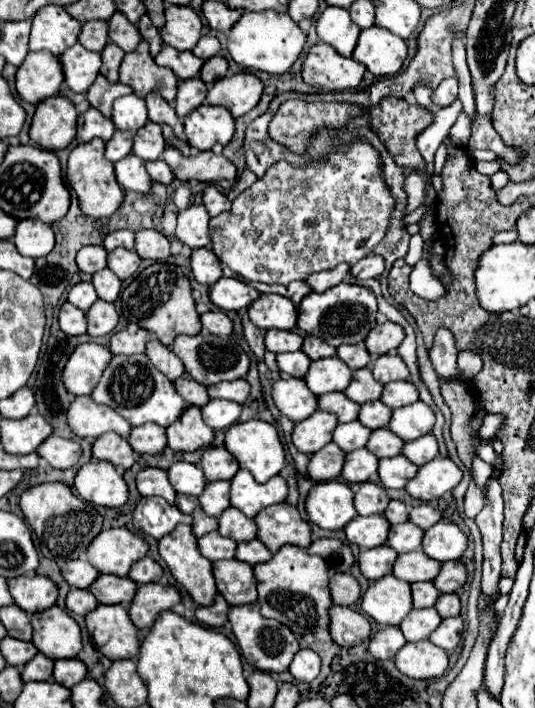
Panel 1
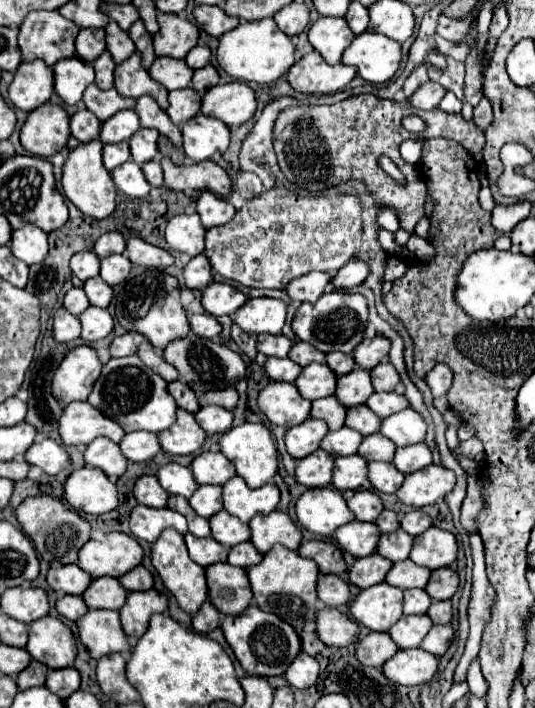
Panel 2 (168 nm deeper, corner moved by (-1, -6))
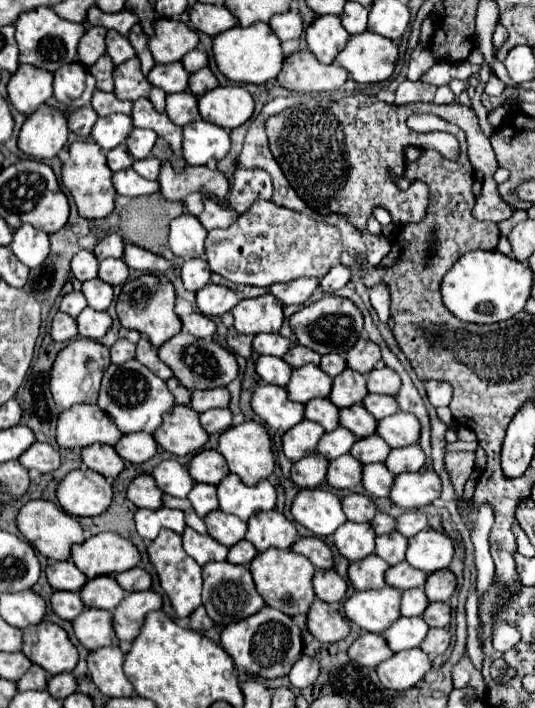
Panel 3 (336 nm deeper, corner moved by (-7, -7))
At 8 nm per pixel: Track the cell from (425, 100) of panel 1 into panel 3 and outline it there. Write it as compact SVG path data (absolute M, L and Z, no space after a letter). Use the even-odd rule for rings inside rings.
M417 44L415 50L411 52L411 58L409 58L409 70L407 70L407 78L409 80L417 80L423 72L427 72L431 66L435 64L435 60L431 58L431 52L427 46L421 46Z

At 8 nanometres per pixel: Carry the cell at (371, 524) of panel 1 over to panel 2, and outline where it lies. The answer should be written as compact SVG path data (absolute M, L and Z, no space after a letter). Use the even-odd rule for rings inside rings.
M351 521L335 531L335 539L339 547L353 557L367 557L375 553L377 543L381 539L381 531L375 523L363 523L363 521Z

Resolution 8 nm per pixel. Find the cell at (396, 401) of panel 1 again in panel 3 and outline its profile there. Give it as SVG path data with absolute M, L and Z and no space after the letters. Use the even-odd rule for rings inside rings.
M367 394L363 398L363 406L377 418L385 418L385 416L391 416L399 410L397 406L397 400L393 396L381 396L381 394Z

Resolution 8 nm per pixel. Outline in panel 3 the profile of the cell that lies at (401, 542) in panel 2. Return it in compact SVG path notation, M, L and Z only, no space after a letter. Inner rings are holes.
M397 530L377 536L375 540L375 554L381 556L391 566L405 560L405 550L407 550L407 538L401 536Z

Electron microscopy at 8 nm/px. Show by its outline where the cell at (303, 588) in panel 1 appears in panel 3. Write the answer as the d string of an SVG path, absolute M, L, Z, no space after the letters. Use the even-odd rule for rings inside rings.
M269 548L269 550L255 556L255 560L249 564L249 570L253 574L257 592L263 596L267 606L281 610L287 616L307 614L309 606L315 600L315 592L313 592L313 586L311 586L315 566L305 556L299 556L291 550ZM285 602L291 602L291 604L285 604Z

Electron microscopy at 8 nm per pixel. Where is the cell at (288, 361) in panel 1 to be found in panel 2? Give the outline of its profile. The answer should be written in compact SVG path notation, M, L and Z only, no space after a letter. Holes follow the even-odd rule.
M269 357L265 363L265 371L273 381L289 381L295 383L295 379L301 373L301 367L297 363L293 363L291 359L277 359L277 357Z

